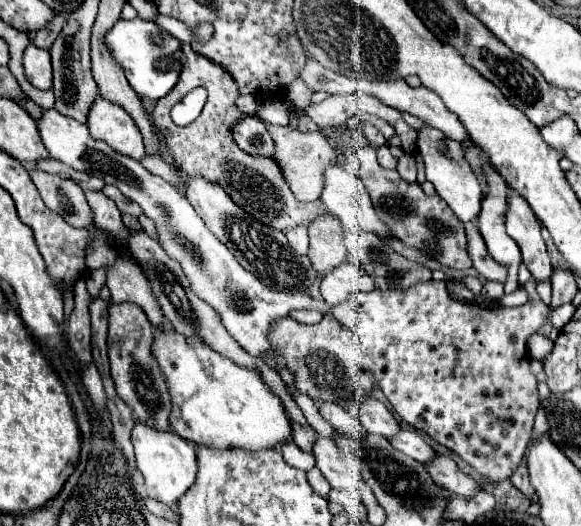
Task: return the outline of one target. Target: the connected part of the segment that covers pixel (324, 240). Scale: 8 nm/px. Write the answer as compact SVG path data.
M323 214L317 216L317 220L309 222L307 256L319 274L329 272L345 260L347 252L343 246L341 224L337 222L337 218L333 218L333 214Z

